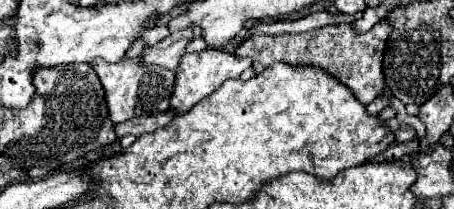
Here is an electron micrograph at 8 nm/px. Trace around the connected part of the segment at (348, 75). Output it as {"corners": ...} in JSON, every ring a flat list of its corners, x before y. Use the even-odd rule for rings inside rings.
{"corners":[[379,22,369,32,363,34,355,32,351,24,331,24,303,34,277,34,277,36,253,34,237,48,235,54,253,58,253,68,257,74,261,74,273,62,287,62,293,66,319,66,331,76,335,76,339,82,343,82,357,96,357,100,361,100,361,104,369,104,381,94,385,86,383,50,389,34,391,34,389,22]]}

